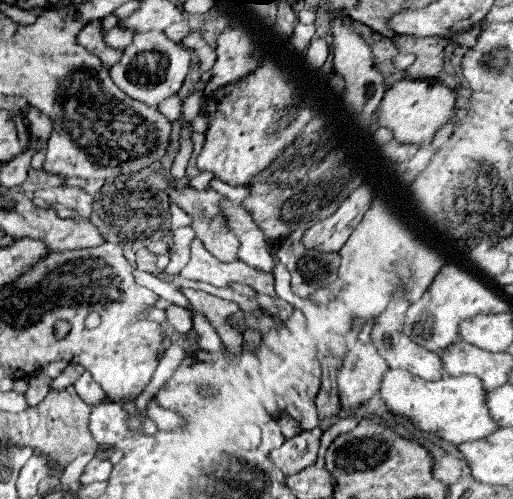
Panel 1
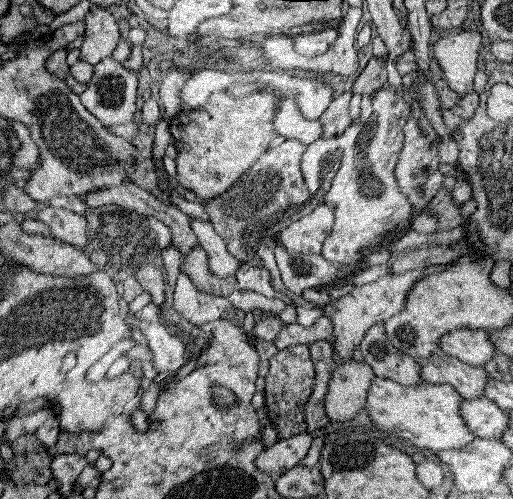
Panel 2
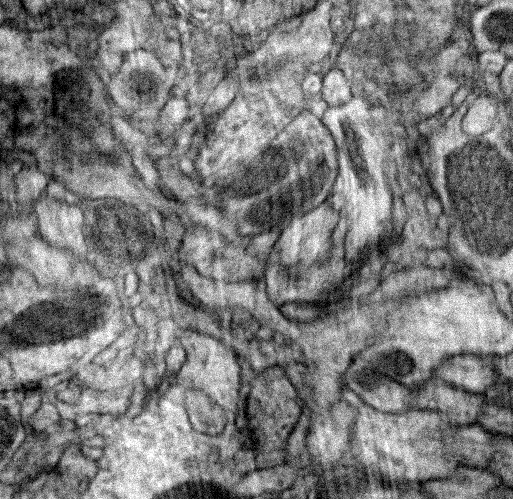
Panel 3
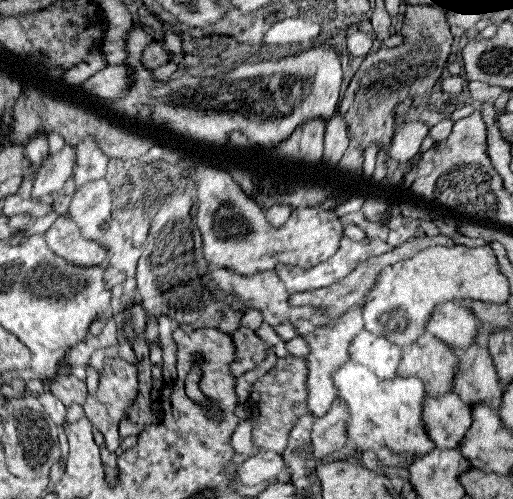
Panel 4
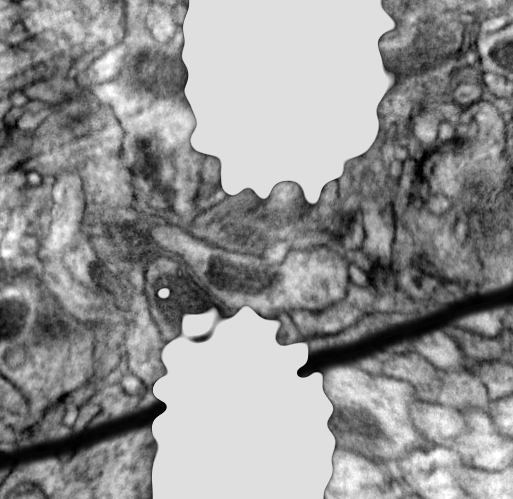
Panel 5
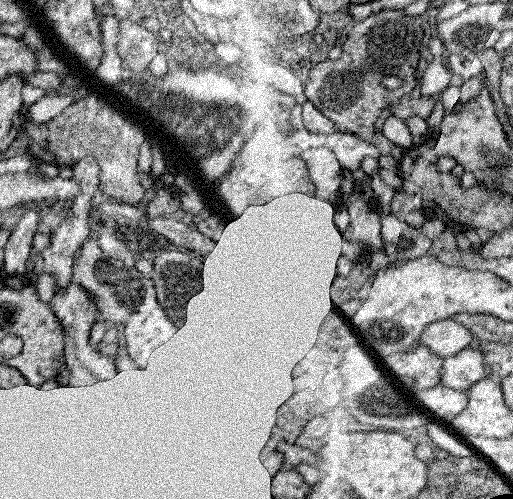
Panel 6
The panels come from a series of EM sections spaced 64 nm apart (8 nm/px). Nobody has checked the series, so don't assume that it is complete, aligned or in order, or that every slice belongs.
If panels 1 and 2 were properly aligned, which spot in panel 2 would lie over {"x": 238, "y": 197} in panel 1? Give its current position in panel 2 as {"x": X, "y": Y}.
{"x": 214, "y": 225}

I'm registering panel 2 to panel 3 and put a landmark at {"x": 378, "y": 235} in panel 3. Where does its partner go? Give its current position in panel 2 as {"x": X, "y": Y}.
{"x": 383, "y": 229}

